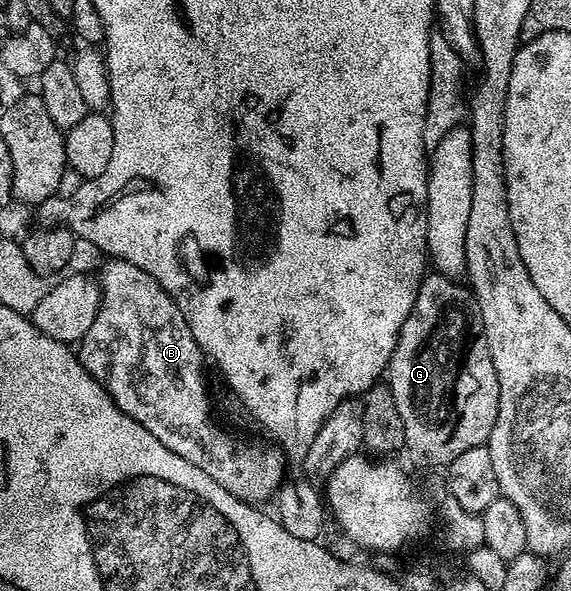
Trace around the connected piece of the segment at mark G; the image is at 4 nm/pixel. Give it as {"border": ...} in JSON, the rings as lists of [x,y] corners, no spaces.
{"border":[[[425,273],[406,324],[402,324],[394,352],[388,361],[386,383],[392,390],[405,429],[404,446],[428,466],[447,467],[462,452],[487,443],[498,416],[498,376],[490,356],[480,309],[471,289],[457,279]]]}

